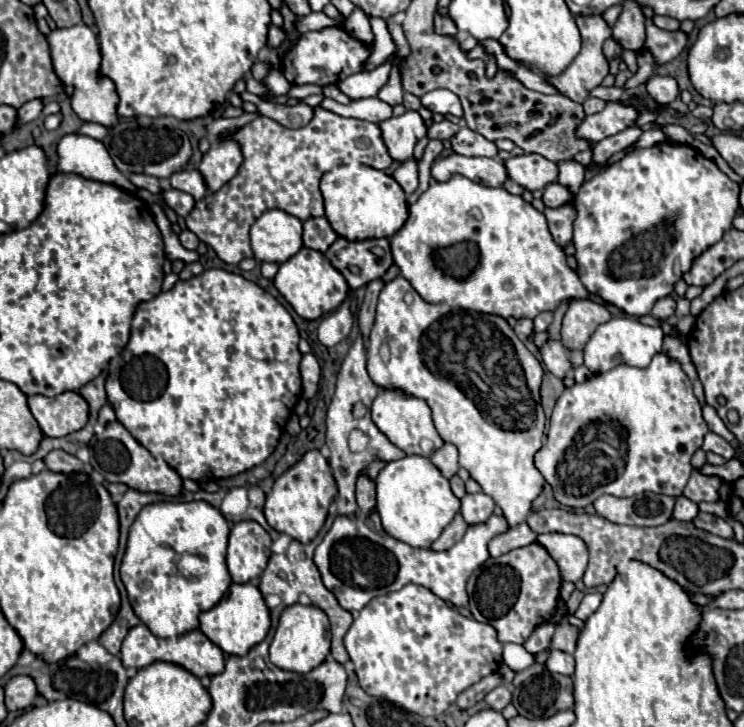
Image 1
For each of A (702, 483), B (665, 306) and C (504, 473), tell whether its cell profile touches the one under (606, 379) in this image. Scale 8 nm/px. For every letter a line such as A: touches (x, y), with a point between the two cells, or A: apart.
A: touches (687, 481)
B: apart
C: touches (537, 467)

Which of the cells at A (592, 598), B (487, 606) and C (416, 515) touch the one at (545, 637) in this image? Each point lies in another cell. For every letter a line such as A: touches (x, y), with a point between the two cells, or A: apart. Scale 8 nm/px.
A: apart
B: touches (534, 629)
C: apart

